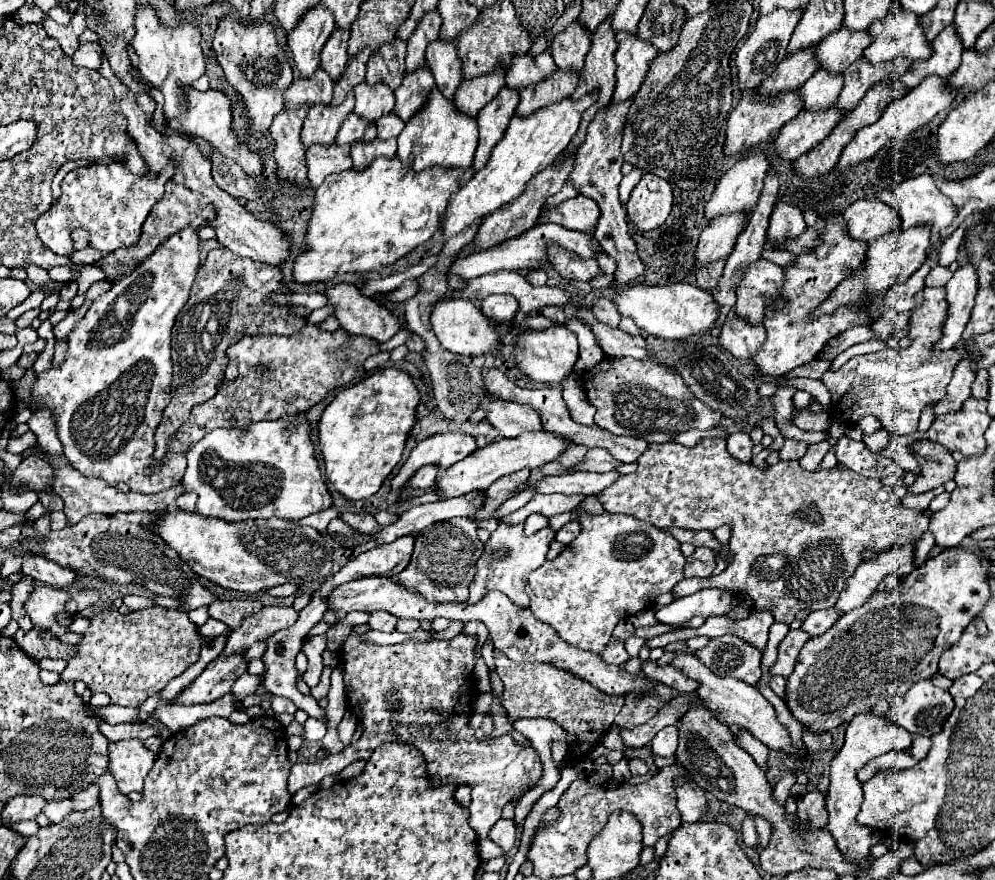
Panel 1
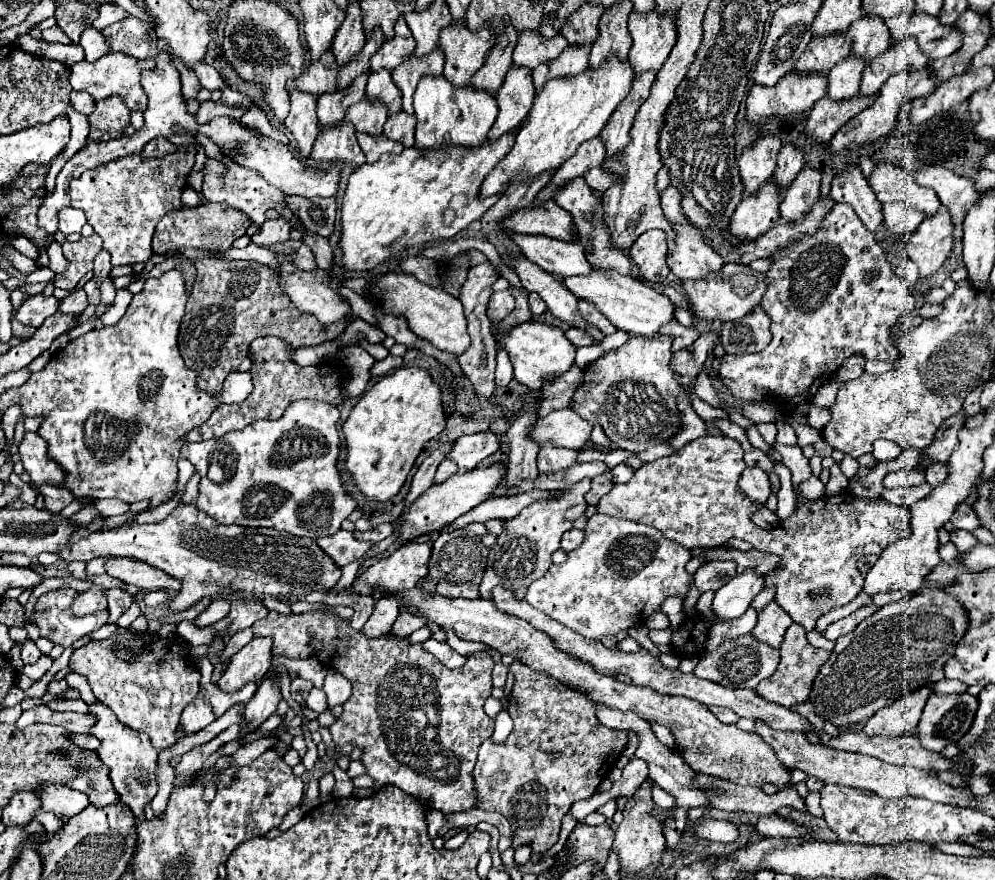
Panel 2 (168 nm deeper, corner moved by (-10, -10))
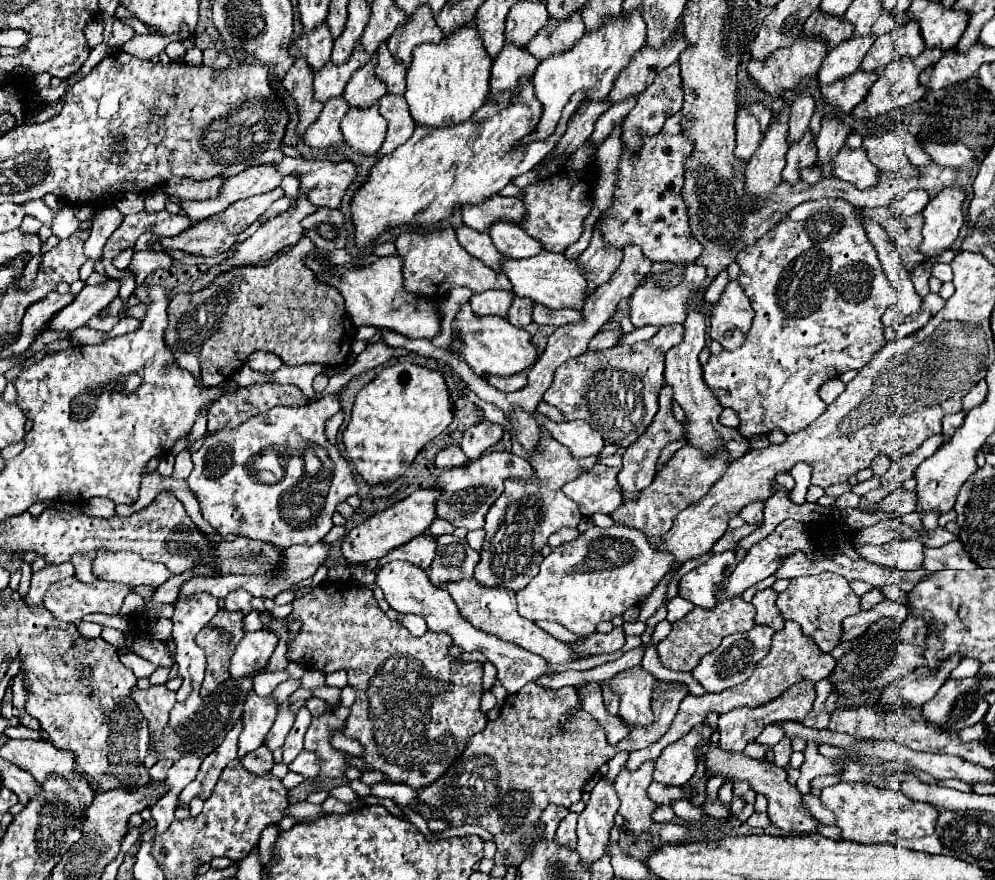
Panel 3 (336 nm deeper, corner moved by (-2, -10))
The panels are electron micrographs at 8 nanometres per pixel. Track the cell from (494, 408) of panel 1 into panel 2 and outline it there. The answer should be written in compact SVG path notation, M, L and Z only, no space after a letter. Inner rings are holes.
M567 407L551 411L547 417L539 419L533 429L533 439L539 445L551 439L559 447L579 451L591 445L591 429L593 425L589 425L583 417Z

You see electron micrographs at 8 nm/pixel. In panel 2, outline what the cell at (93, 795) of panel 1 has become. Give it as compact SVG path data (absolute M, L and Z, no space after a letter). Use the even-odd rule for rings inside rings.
M45 785L45 789L39 789L39 799L43 811L53 811L55 815L67 819L81 813L89 805L89 799L83 793L73 791L67 785Z

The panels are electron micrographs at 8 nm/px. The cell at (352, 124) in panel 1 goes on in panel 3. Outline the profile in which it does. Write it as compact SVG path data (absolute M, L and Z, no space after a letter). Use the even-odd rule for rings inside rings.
M377 55L371 57L371 61L369 61L369 65L365 65L365 69L357 69L357 73L353 73L353 77L349 79L349 85L345 87L345 93L343 93L343 99L347 101L349 107L367 109L385 95L385 85L381 85L373 77L375 57Z

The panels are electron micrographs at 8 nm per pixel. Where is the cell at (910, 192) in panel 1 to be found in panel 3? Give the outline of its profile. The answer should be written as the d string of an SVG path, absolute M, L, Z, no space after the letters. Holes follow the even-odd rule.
M845 147L833 163L833 175L837 175L837 179L857 185L859 189L871 189L881 183L881 169L869 161L865 149L849 151Z

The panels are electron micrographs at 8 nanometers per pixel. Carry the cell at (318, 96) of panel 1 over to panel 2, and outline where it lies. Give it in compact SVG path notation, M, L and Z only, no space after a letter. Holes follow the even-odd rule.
M327 49L317 61L313 61L301 75L297 75L297 79L293 79L291 87L299 89L299 91L307 91L307 93L331 93L337 89L337 71L339 65L333 57L333 51Z

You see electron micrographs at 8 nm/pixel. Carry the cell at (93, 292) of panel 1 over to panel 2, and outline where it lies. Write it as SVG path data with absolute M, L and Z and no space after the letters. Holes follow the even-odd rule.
M126 288L118 289L112 307L101 316L101 321L104 326L115 325L125 314L133 294L126 290Z

